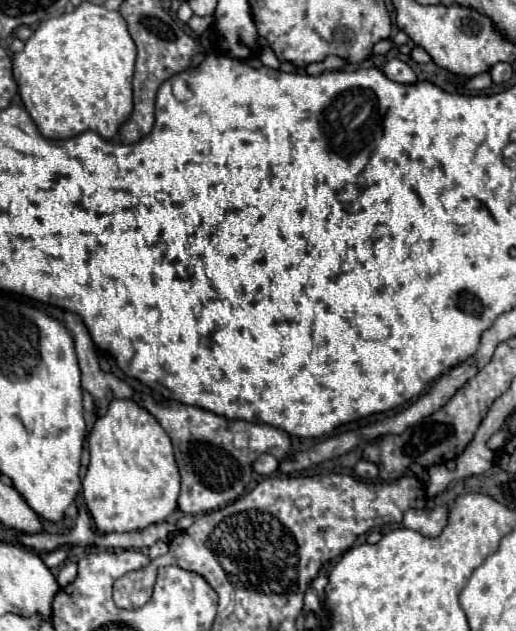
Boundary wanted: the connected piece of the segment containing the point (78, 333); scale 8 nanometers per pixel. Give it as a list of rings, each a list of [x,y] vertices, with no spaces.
[[[64,311],[64,323],[70,329],[70,333],[74,335],[76,353],[78,353],[80,371],[82,371],[82,387],[92,393],[94,403],[98,407],[98,413],[102,415],[106,411],[108,401],[114,399],[114,397],[136,399],[134,391],[124,381],[120,381],[112,373],[104,373],[100,369],[96,345],[94,345],[90,333],[88,333],[84,321],[80,319],[80,315]]]

